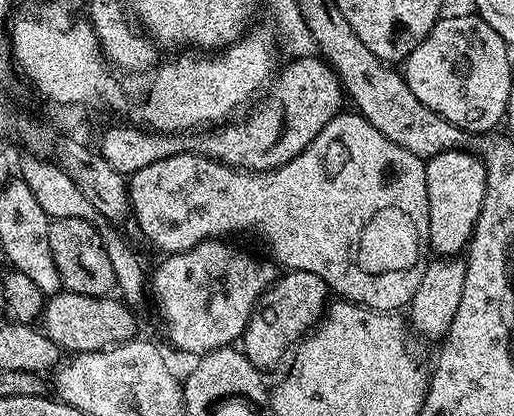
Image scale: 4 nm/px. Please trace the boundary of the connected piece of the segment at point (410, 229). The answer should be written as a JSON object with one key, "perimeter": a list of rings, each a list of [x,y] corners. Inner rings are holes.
{"perimeter":[[[341,112],[335,115],[333,120],[316,135],[315,139],[299,155],[286,164],[274,170],[248,170],[238,169],[237,166],[226,166],[215,159],[206,158],[202,154],[193,152],[179,152],[168,155],[164,159],[156,160],[147,167],[140,168],[134,174],[129,175],[128,189],[130,192],[130,206],[132,207],[132,218],[138,221],[142,234],[154,246],[159,246],[162,252],[177,252],[187,250],[197,242],[203,242],[205,238],[222,238],[230,236],[226,234],[255,234],[262,238],[264,245],[270,249],[269,257],[279,267],[287,271],[303,270],[312,272],[312,276],[320,276],[324,284],[339,299],[347,302],[357,302],[360,306],[367,306],[370,310],[384,310],[396,312],[401,308],[409,307],[412,296],[418,287],[418,281],[424,269],[423,263],[418,263],[418,230],[420,234],[420,223],[425,219],[428,212],[428,188],[426,187],[426,162],[416,157],[412,152],[400,148],[400,144],[392,144],[388,136],[376,132],[372,124],[357,112]]]}

